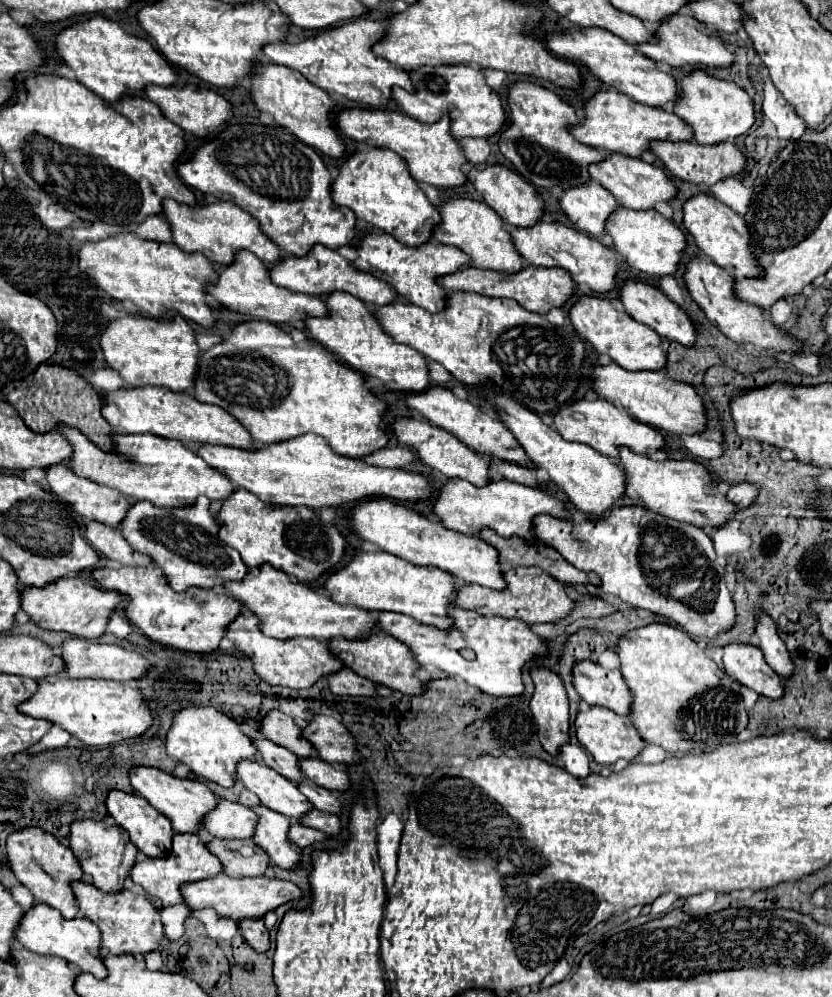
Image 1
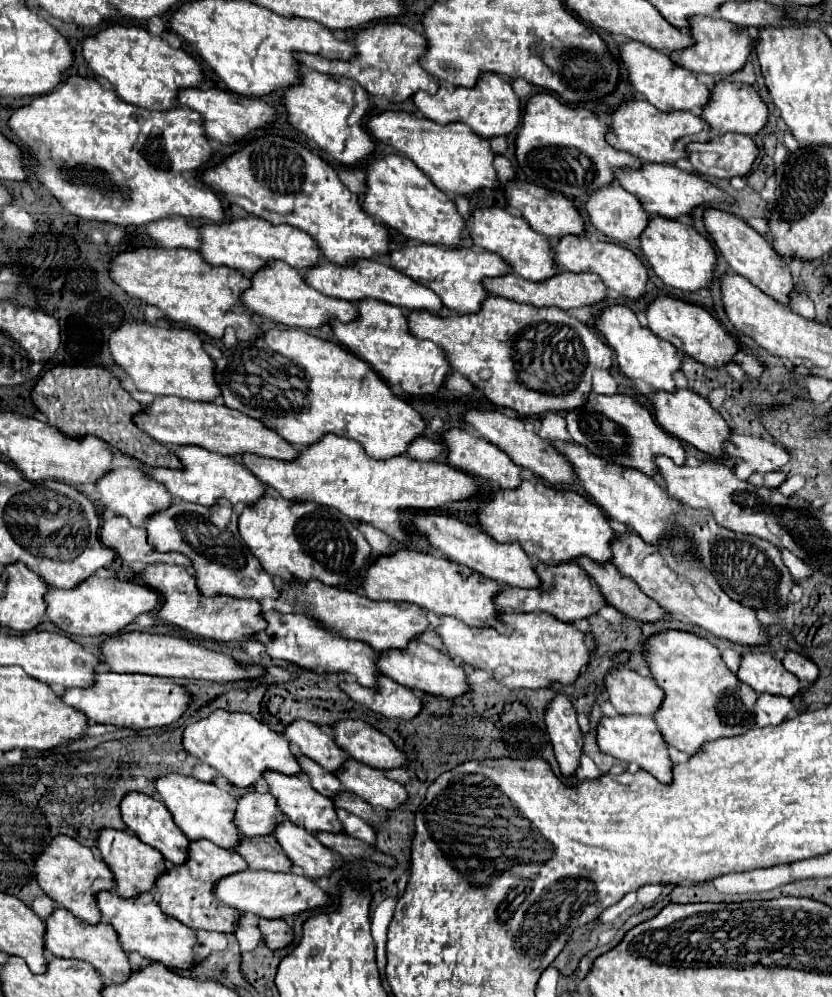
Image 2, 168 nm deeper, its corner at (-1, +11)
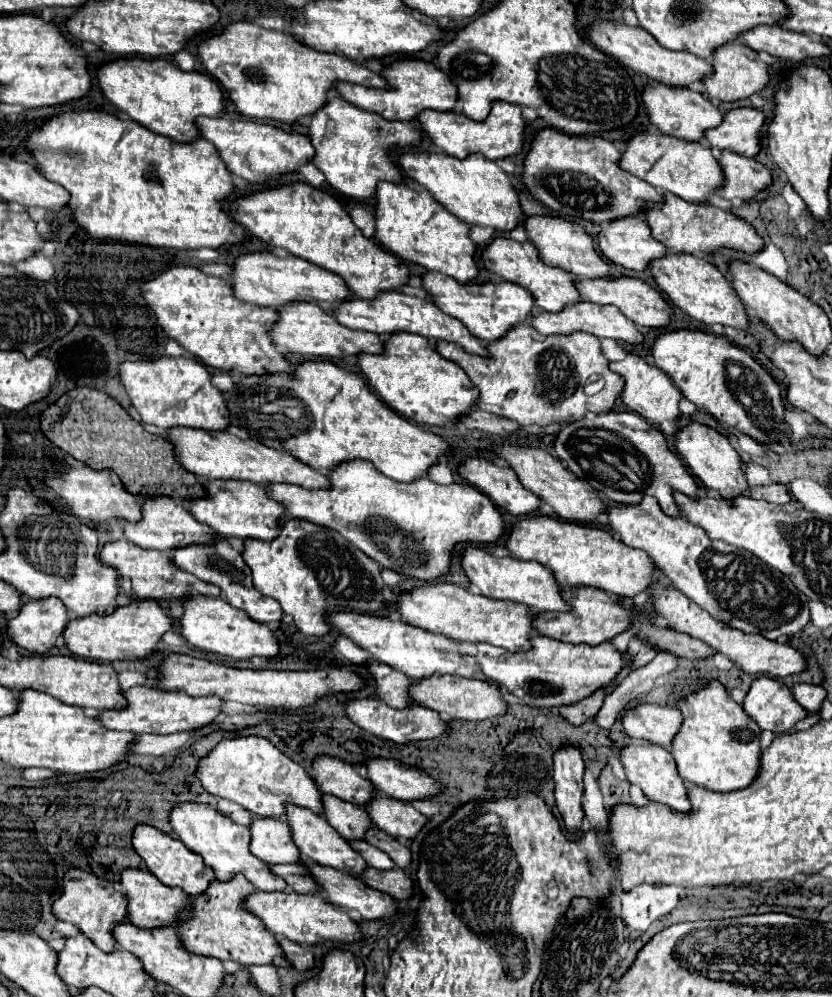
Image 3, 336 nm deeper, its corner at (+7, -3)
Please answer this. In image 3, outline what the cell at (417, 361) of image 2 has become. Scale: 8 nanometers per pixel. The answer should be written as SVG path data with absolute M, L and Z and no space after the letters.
M398 331L394 335L386 335L382 353L358 353L356 357L358 367L366 375L376 395L402 417L416 423L444 425L446 421L456 421L456 417L470 411L478 399L478 391L470 383L466 371L462 371L462 367L456 363L444 359L434 349L434 343L422 335Z

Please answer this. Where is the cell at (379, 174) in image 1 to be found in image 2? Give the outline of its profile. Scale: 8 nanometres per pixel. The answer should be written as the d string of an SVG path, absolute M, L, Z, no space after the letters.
M388 155L372 161L366 167L366 193L362 197L362 207L368 215L380 217L380 223L396 229L406 239L442 247L464 245L466 221L458 213L454 201L440 191L410 159L402 161L398 155Z

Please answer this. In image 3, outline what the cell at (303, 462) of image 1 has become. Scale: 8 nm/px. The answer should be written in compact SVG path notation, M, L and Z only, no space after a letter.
M354 459L348 463L340 463L338 467L328 471L330 487L328 489L304 489L296 485L284 483L268 483L268 497L276 499L284 505L288 517L306 519L324 527L336 529L344 539L352 545L362 549L368 557L372 557L382 567L394 569L404 577L412 577L418 581L436 581L444 573L448 573L450 553L456 543L494 543L504 533L502 517L496 505L478 489L466 483L452 483L452 485L438 485L426 477L414 479L410 483L400 483L380 475L372 463L364 459Z

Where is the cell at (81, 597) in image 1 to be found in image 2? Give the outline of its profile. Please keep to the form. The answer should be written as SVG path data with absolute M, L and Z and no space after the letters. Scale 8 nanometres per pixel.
M98 575L80 583L76 589L52 587L46 595L48 617L54 621L54 625L68 635L84 635L84 637L118 635L122 629L134 623L138 615L154 611L158 607L158 601L160 601L158 593L144 583L104 579Z

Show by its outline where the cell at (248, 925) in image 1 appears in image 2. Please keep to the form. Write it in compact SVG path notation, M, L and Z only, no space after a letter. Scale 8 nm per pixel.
M260 919L258 927L270 949L284 949L294 941L294 931L282 919Z

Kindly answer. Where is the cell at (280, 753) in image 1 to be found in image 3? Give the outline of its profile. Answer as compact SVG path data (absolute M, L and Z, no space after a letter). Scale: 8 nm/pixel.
M322 793L324 819L344 837L344 839L364 839L364 831L372 827L366 811L362 807L336 799L334 795Z

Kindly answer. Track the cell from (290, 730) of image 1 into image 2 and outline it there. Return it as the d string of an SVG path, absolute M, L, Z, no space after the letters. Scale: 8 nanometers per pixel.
M296 721L286 727L284 735L290 743L298 745L302 755L322 765L328 773L336 773L348 761L348 755L336 745L334 737L314 723Z

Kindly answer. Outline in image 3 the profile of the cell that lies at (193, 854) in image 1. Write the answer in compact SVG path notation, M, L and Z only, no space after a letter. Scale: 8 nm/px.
M234 875L228 881L214 879L204 893L190 897L192 905L176 915L176 921L180 921L176 923L180 943L198 955L230 959L240 965L262 965L272 963L274 957L282 957L282 949L274 935L266 931L260 919L242 909L242 901L254 891L256 889L248 883L248 879L244 879L244 875Z

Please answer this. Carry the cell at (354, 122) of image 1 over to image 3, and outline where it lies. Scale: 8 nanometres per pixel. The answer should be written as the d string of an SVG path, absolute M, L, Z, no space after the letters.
M410 149L400 151L396 159L400 169L412 181L422 185L440 205L444 205L460 221L510 231L524 219L510 177L494 161L482 157L480 153L472 153L464 159L458 159L446 153L418 153Z

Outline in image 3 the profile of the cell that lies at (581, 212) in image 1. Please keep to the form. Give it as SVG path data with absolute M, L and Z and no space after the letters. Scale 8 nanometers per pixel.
M638 215L610 221L596 241L606 259L634 271L644 271L652 259L666 255L664 245L650 235L648 223Z

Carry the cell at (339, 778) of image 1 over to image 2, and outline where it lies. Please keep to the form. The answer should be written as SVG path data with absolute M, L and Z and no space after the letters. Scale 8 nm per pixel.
M346 761L336 775L340 783L346 787L346 791L362 797L372 807L394 811L408 801L404 785L388 779L384 771L372 769L360 761Z

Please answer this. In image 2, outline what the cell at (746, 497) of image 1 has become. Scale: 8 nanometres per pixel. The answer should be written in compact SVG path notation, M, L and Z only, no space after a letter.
M774 471L774 473L754 473L750 479L748 479L752 485L762 485L762 487L768 487L768 489L776 489L780 487L784 481L786 481L786 473L784 471Z

